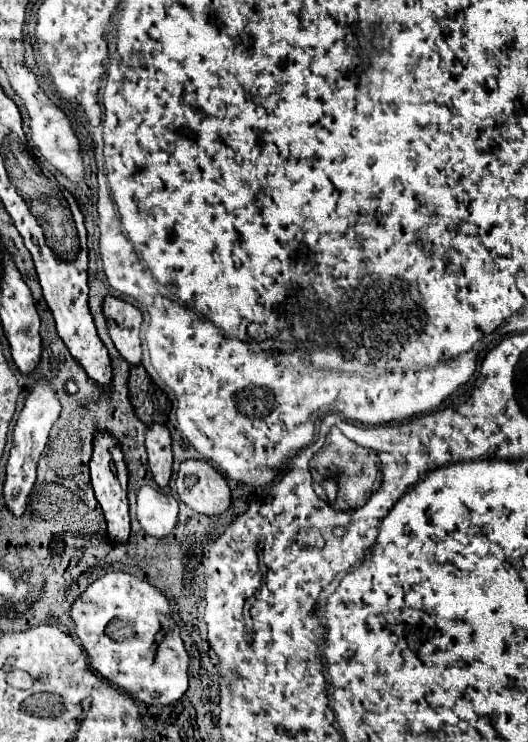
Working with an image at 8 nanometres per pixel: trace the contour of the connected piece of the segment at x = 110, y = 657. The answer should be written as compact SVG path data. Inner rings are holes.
M108 572L92 582L72 604L70 616L74 620L74 630L68 635L86 650L92 668L110 684L116 684L120 690L126 690L132 698L138 698L144 704L164 706L176 702L188 690L188 654L184 650L178 626L172 624L168 612L170 606L166 596L152 584L126 572Z

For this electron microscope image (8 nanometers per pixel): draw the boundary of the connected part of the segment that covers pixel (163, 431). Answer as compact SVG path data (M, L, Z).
M154 424L146 430L146 452L148 466L154 474L154 480L160 488L168 486L172 474L172 450L170 450L170 432L164 424Z

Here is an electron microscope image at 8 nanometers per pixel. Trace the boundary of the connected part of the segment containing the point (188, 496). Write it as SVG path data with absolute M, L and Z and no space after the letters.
M186 460L176 474L180 500L200 514L220 514L230 506L230 488L224 476L202 460Z

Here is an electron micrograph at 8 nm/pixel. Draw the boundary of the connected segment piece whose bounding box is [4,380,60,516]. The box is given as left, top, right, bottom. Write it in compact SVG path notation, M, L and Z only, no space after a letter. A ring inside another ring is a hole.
M38 380L34 384L34 388L30 390L30 394L26 396L24 408L18 416L18 422L14 426L14 444L10 448L10 458L8 458L8 466L6 466L6 482L4 482L4 498L8 504L8 510L16 516L22 516L26 510L26 502L28 502L28 494L34 486L36 480L36 464L40 454L46 448L48 442L48 434L52 424L58 420L60 416L60 402L54 394L54 390L50 388L48 380Z

